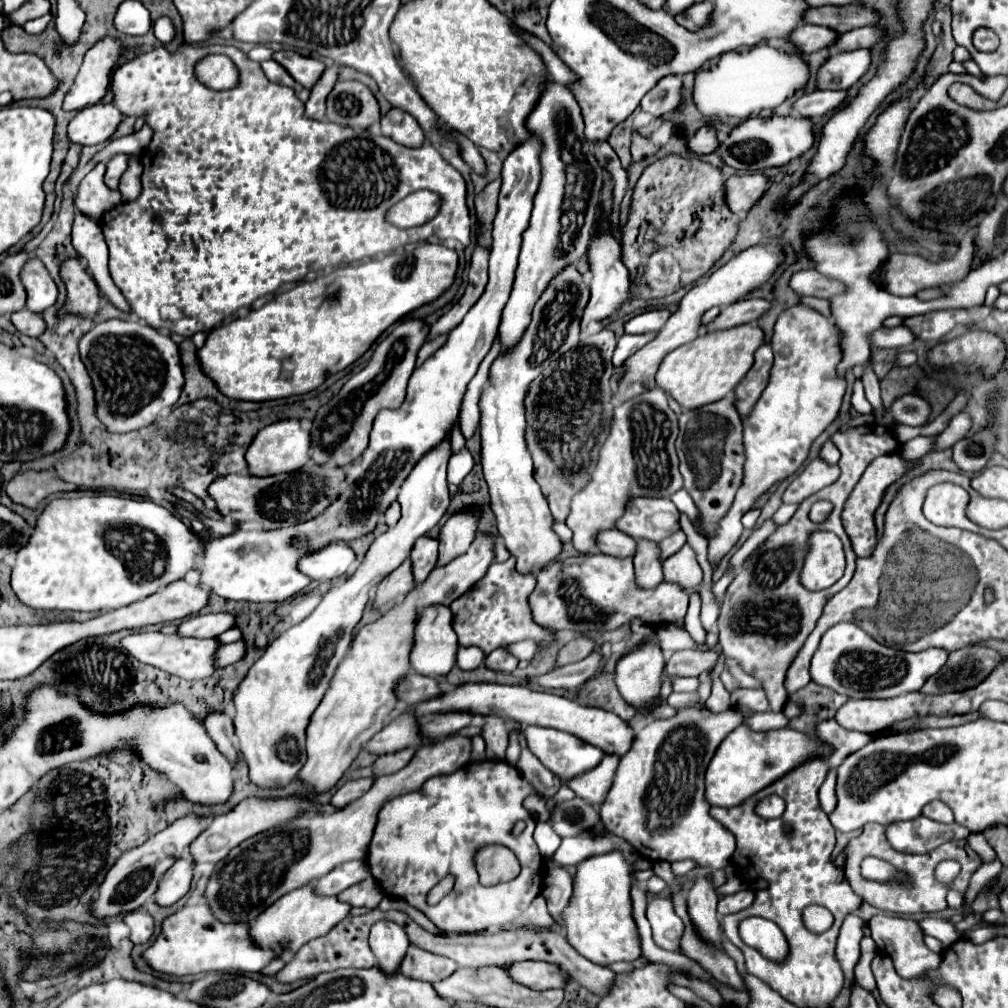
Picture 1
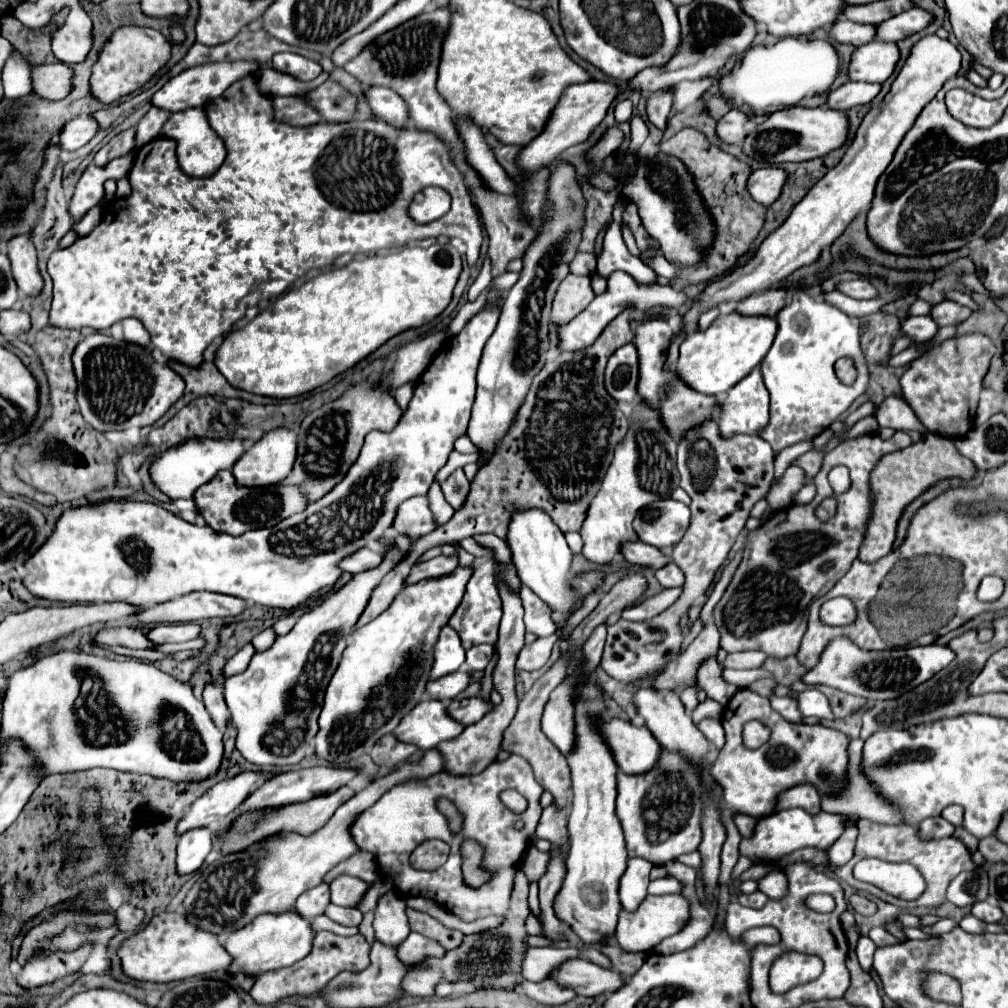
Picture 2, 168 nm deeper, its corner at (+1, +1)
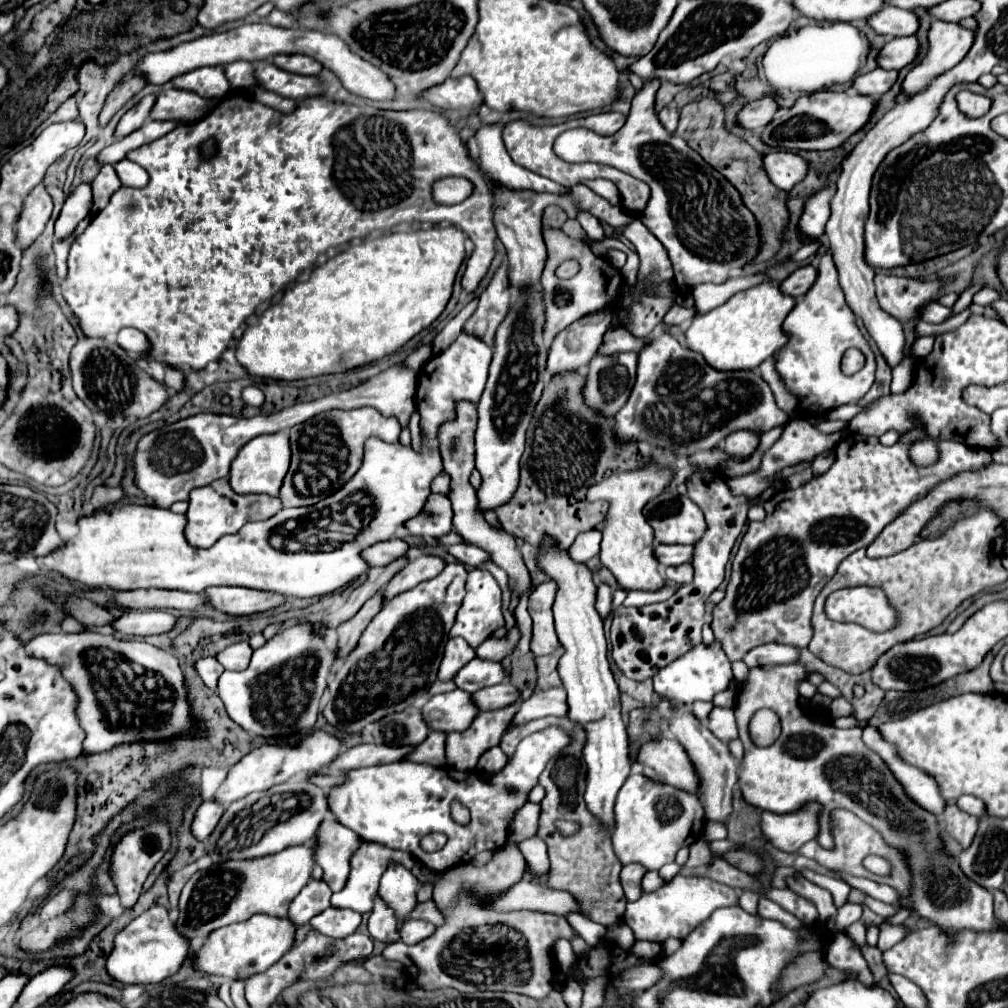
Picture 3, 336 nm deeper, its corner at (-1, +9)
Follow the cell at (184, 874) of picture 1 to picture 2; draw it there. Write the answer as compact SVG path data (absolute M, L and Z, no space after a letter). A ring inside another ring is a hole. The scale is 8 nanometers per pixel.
M197 828L185 832L177 842L177 872L185 876L201 868L211 846L213 846L211 830Z

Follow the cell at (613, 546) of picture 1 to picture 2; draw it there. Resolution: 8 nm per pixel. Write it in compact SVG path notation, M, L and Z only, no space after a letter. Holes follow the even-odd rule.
M639 540L635 542L623 542L621 544L621 554L627 562L631 564L639 564L643 568L661 568L663 564L669 562L669 558L665 556L665 552L661 552L655 546L643 544Z

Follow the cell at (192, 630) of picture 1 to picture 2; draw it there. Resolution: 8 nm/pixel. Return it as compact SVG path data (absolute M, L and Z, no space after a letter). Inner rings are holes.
M159 624L149 632L149 638L157 644L165 642L187 642L201 634L199 624Z

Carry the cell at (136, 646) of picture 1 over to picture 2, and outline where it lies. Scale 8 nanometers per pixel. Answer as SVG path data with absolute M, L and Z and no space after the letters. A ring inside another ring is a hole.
M131 626L101 630L95 636L95 640L105 644L105 646L125 646L125 648L135 648L135 650L139 650L139 648L141 650L153 650L157 646L153 640L147 640L139 628L131 628Z

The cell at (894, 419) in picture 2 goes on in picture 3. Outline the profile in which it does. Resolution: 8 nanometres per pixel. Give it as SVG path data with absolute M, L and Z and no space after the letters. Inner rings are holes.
M907 356L907 358L899 364L899 368L892 369L891 393L901 394L901 392L905 392L905 390L911 386L913 376L915 376L915 362Z

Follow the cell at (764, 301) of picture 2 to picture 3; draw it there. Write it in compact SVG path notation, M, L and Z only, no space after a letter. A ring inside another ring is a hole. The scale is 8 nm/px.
M805 264L797 268L787 280L781 282L781 290L793 298L799 298L801 294L803 296L807 294L807 290L815 284L815 280L817 280L817 266Z

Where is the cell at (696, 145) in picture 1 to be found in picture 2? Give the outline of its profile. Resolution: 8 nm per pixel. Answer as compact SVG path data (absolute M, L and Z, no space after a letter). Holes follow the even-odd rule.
M733 108L723 118L717 120L717 136L727 144L739 144L747 134L745 122L747 122L747 114Z

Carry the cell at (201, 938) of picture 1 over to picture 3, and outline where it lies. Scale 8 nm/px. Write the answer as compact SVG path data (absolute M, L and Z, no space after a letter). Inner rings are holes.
M161 906L149 908L135 918L115 938L115 948L107 958L107 974L121 984L157 984L173 976L187 958L187 938L171 924L167 910Z

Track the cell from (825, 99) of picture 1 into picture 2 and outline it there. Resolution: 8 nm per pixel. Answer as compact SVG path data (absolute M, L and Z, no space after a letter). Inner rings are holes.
M845 82L837 90L831 90L827 96L827 106L833 110L849 110L859 104L871 102L881 90L881 84L867 84L867 82Z

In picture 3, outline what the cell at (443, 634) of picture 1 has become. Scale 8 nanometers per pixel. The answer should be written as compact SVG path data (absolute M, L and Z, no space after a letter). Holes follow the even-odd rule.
M451 638L447 642L445 648L445 656L441 660L441 668L439 668L439 680L449 682L453 680L453 676L469 662L475 658L475 650L469 648L469 644L465 644L463 638Z

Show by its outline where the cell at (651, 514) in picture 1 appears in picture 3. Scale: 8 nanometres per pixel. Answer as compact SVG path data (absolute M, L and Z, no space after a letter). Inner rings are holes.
M665 492L649 500L643 508L643 514L649 526L655 530L657 544L697 544L697 540L701 540L701 536L705 534L705 516L701 508L697 508L693 500L677 492Z

